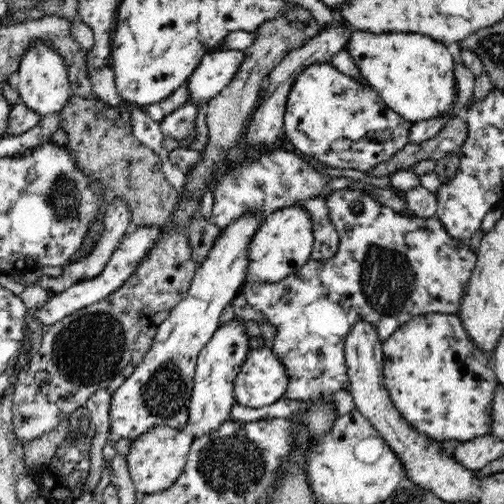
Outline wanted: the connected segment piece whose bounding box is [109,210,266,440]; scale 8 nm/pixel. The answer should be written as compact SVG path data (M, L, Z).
M246 210L226 228L220 228L220 234L214 240L210 252L195 270L186 298L182 298L169 310L169 316L157 326L152 347L140 366L111 396L110 425L112 434L117 438L133 440L160 426L189 431L189 404L198 356L212 334L218 330L222 310L247 281L249 244L265 218L266 214L261 210Z

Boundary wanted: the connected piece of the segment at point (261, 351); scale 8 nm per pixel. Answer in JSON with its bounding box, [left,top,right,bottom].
[234,345,288,409]

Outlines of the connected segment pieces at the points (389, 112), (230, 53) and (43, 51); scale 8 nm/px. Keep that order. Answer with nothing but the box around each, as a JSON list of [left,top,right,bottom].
[[283,61,411,173],[186,49,242,106],[17,40,72,116]]

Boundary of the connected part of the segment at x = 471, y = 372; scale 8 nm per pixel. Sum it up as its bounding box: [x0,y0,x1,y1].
[383,312,499,443]

